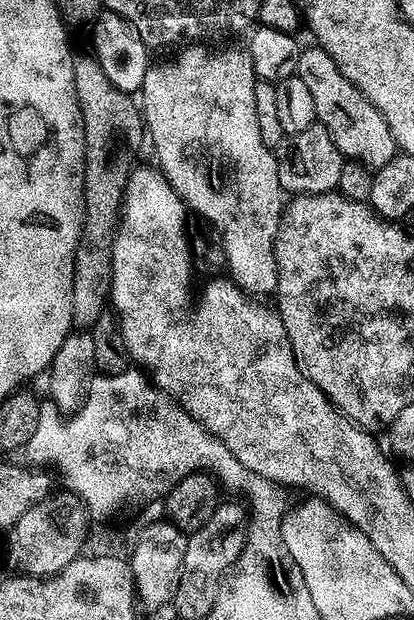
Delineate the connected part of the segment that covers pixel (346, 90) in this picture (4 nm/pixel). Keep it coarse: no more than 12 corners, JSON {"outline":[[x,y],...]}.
{"outline":[[324,48],[295,76],[345,161],[369,170],[398,155],[386,118]]}

